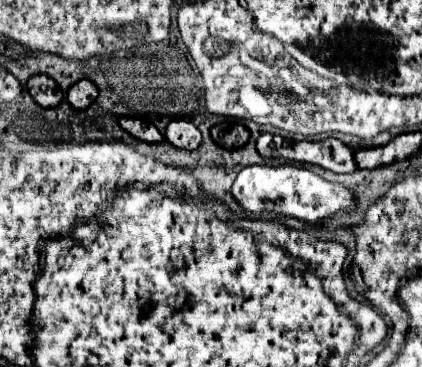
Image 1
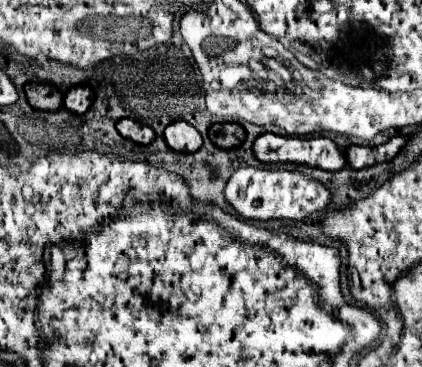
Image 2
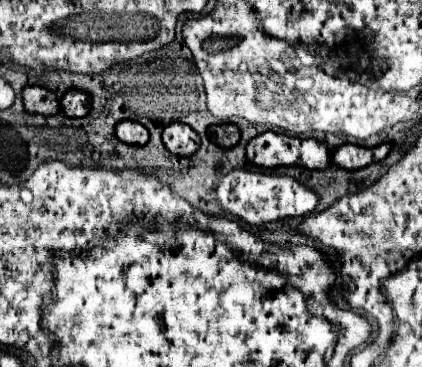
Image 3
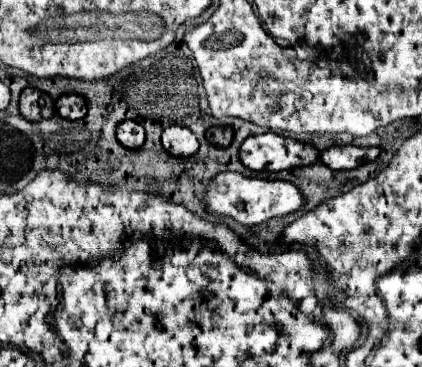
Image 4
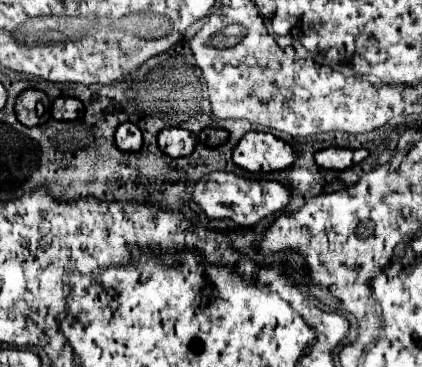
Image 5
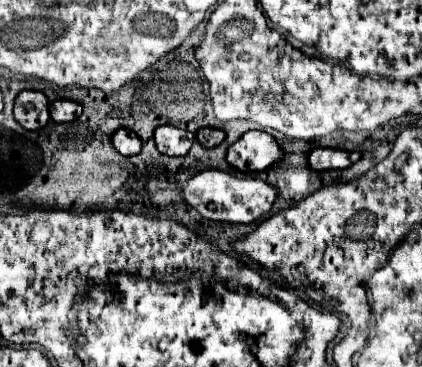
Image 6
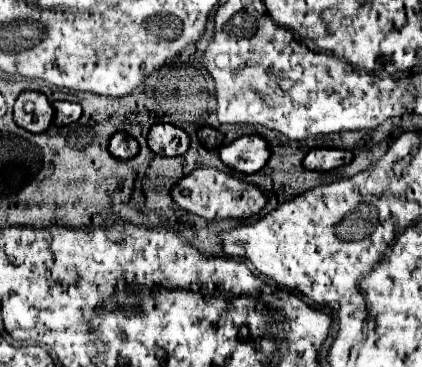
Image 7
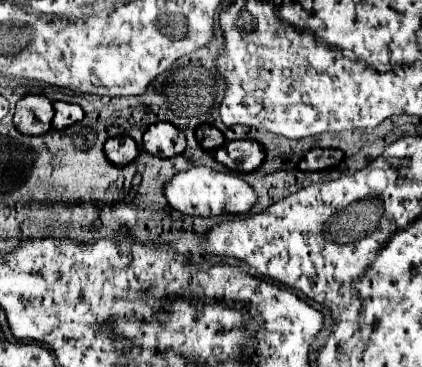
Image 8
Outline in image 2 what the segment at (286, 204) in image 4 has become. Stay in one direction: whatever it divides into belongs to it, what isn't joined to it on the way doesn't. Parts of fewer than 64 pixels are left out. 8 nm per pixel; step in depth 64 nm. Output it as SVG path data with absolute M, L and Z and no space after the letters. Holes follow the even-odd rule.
M244 166L238 168L226 184L226 200L250 220L270 220L270 218L292 218L292 220L306 220L312 214L324 210L330 200L332 192L318 180L290 170L268 170L268 168L254 168Z

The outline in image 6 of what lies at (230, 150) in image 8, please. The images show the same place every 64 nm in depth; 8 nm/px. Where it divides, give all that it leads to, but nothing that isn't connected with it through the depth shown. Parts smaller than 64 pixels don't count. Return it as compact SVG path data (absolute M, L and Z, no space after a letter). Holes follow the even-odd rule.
M246 132L228 148L228 162L240 172L262 172L284 158L284 150L266 132Z

